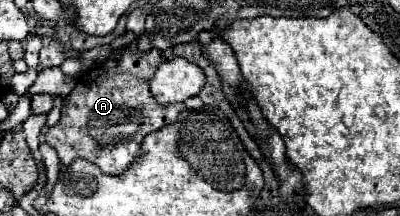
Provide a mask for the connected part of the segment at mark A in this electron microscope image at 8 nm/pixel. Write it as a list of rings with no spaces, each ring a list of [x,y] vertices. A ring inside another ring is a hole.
[[[131,43],[117,61],[107,59],[103,63],[101,75],[105,79],[97,79],[97,69],[93,69],[87,77],[77,81],[75,89],[67,97],[59,123],[45,133],[47,143],[57,151],[65,167],[71,165],[73,159],[81,157],[95,163],[107,175],[121,175],[139,155],[139,147],[149,133],[177,121],[179,113],[187,109],[185,103],[159,105],[149,91],[149,79],[163,61],[161,51],[151,49],[141,53]]]

